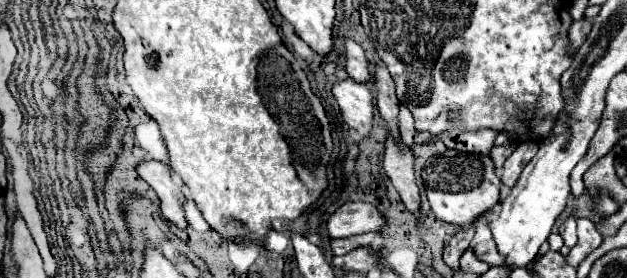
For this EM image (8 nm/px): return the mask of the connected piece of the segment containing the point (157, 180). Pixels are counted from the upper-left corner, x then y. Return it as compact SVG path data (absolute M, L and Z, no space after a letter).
M144 161L138 165L138 175L158 193L162 217L178 229L186 229L184 217L184 183L172 175L172 171L158 161Z

